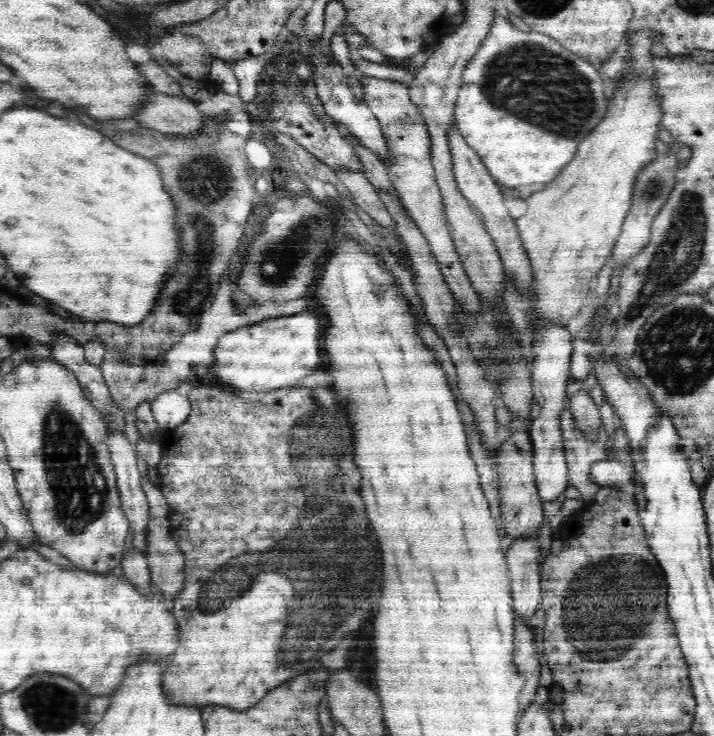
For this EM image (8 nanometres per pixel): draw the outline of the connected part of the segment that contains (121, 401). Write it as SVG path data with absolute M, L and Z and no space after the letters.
M107 350L101 371L112 395L112 400L123 410L134 410L142 402L152 402L158 394L176 389L180 384L180 378L168 367L166 363L149 363L145 369L142 366L126 364L128 358L126 352L119 350Z

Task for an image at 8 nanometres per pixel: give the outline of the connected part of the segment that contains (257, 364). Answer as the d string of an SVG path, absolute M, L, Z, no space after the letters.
M304 312L298 316L274 318L254 326L242 326L234 332L220 336L214 348L216 364L212 366L214 378L224 386L234 386L234 390L276 390L292 387L294 382L308 376L310 372L322 370L322 324L316 314Z

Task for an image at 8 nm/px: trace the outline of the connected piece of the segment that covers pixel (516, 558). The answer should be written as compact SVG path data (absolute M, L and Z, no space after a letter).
M539 532L537 536L534 538L516 538L508 547L508 552L505 554L505 560L508 564L508 569L511 572L511 577L513 578L511 593L513 600L513 609L514 614L517 618L521 618L522 621L528 621L531 617L534 617L536 614L536 610L541 606L542 600L542 591L541 591L541 565L539 563L539 557L541 554L539 553L539 544L537 538L539 536Z

